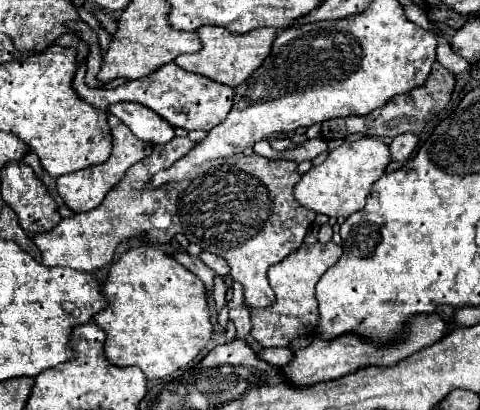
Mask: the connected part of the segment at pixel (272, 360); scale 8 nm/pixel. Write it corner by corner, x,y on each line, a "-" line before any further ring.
264,348
256,356
268,364
286,364
286,360
290,360
292,356
292,350
290,348

